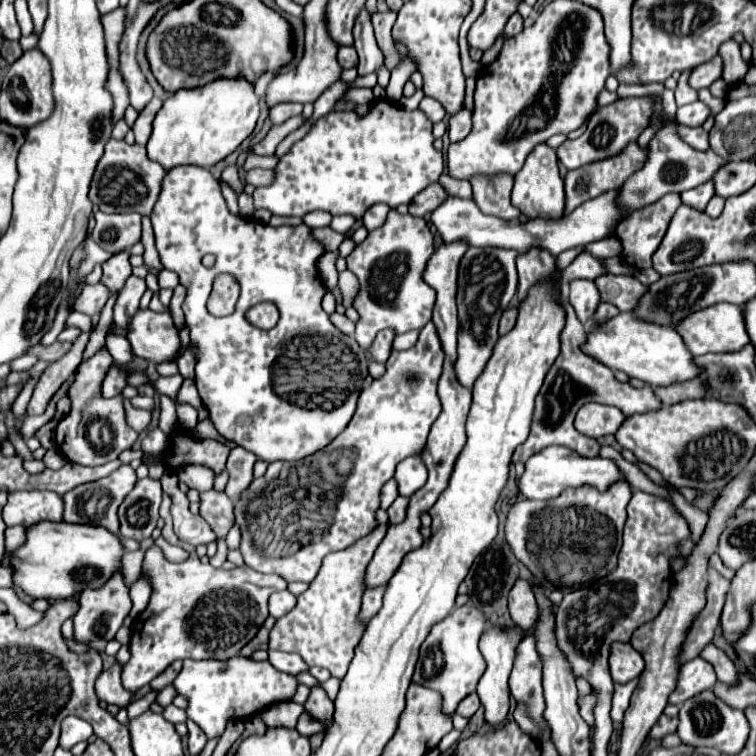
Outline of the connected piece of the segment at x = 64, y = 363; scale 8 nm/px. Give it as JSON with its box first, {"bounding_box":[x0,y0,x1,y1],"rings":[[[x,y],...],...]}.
{"bounding_box":[26,332,90,416],"rings":[[[82,332],[82,334],[78,336],[78,340],[74,342],[72,350],[70,350],[66,356],[62,356],[60,360],[56,360],[54,364],[50,364],[50,366],[44,370],[44,374],[38,378],[38,384],[36,384],[34,394],[32,394],[32,400],[28,402],[26,414],[32,414],[32,416],[44,414],[48,400],[56,394],[56,390],[62,386],[62,382],[64,382],[64,380],[76,370],[76,366],[80,364],[80,360],[82,360],[82,350],[84,350],[88,338],[90,338],[90,332]]]}

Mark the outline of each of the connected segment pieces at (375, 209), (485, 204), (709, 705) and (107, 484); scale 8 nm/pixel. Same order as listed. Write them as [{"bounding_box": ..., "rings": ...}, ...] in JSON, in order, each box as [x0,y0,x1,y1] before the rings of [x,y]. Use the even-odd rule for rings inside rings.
[{"bounding_box":[362,204,390,230],"rings":[[[374,204],[372,208],[368,208],[368,212],[364,214],[362,218],[362,224],[368,228],[368,230],[374,230],[378,226],[382,226],[386,222],[386,216],[388,216],[390,208],[386,204]]]},{"bounding_box":[470,174,520,220],"rings":[[[476,174],[474,178],[470,178],[474,202],[484,214],[492,214],[504,220],[518,218],[520,212],[510,202],[510,188],[504,188],[504,184],[512,186],[512,182],[514,182],[512,174],[494,174],[494,176]]]},{"bounding_box":[676,688,750,754],"rings":[[[712,688],[696,694],[694,698],[686,700],[680,706],[676,732],[678,732],[680,740],[686,742],[688,746],[710,746],[724,754],[736,754],[746,744],[748,730],[750,728],[748,728],[748,720],[744,716],[744,712],[736,710],[736,708],[728,706],[726,702],[722,702],[720,698],[716,698]]]},{"bounding_box":[64,464,136,536],"rings":[[[124,464],[118,470],[114,470],[110,476],[96,480],[96,482],[88,482],[82,484],[70,492],[66,492],[64,498],[64,520],[66,522],[76,522],[76,524],[92,524],[92,526],[102,526],[106,530],[110,530],[112,534],[120,536],[120,522],[118,522],[118,506],[122,504],[122,500],[130,494],[130,490],[136,484],[136,472]]]}]

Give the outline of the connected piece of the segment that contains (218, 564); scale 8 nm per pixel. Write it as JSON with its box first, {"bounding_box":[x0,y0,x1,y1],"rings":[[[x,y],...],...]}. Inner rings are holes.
{"bounding_box":[210,540,228,568],"rings":[[[222,540],[222,542],[218,542],[218,552],[210,558],[210,564],[214,568],[222,568],[226,562],[226,556],[228,556],[228,550],[226,550],[226,542]]]}

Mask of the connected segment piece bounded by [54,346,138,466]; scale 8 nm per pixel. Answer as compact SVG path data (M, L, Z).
M102 346L90 360L78 366L76 380L68 392L72 400L72 410L64 420L58 422L56 438L54 438L56 448L66 456L68 462L82 466L100 466L110 460L116 460L122 450L132 448L132 444L138 440L138 432L130 430L130 426L126 424L122 396L110 400L100 396L100 386L110 364L112 364L112 356L108 354L106 346Z

